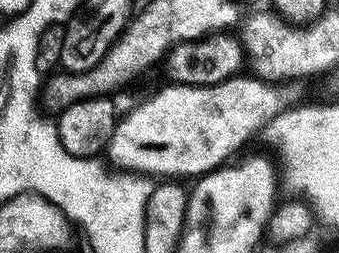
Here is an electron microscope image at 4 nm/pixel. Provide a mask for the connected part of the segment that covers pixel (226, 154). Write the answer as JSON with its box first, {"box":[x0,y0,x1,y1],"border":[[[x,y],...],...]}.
{"box":[106,77,301,179],"border":[[[235,77],[205,87],[168,84],[117,122],[107,141],[106,154],[120,167],[119,170],[136,175],[158,175],[156,177],[160,179],[184,179],[186,175],[199,177],[215,171],[227,164],[247,139],[255,135],[257,138],[270,121],[301,102],[300,91],[296,88],[299,86],[295,82],[270,83],[267,79],[242,78]]]}

